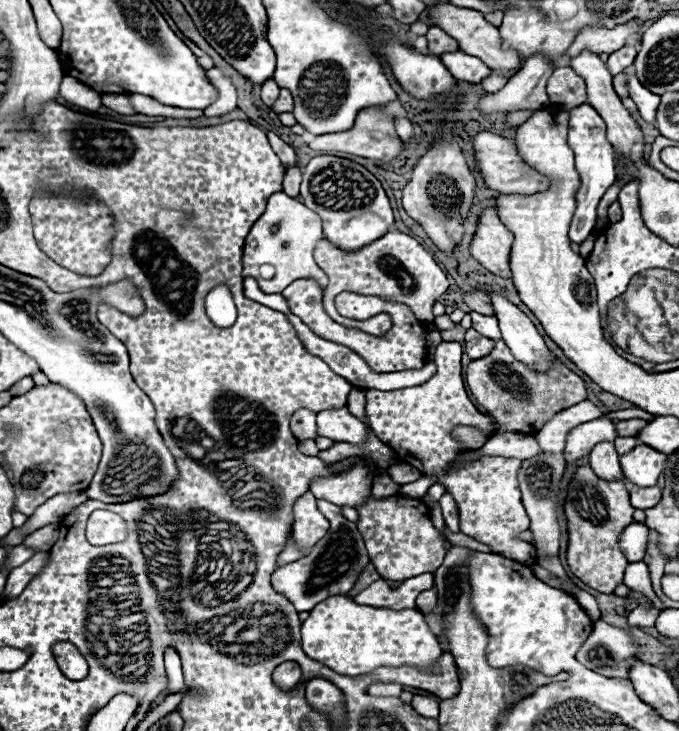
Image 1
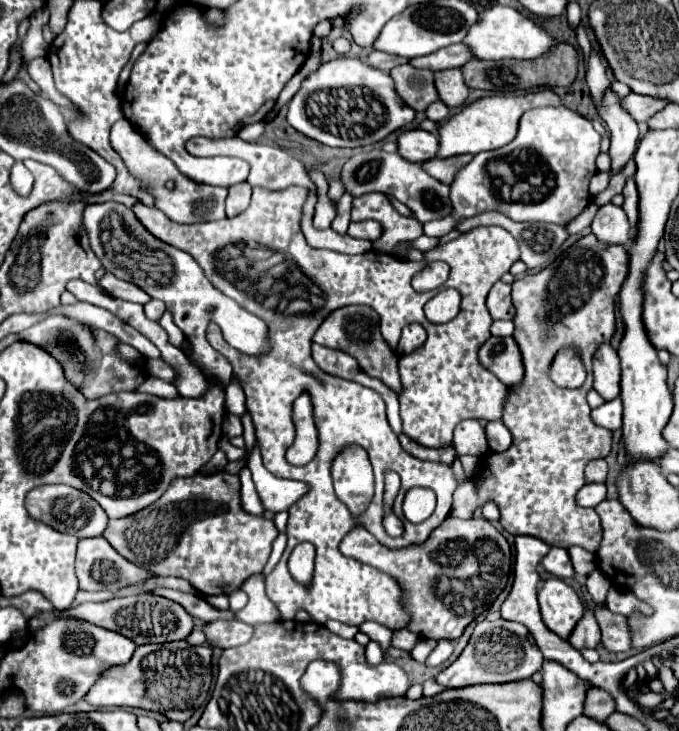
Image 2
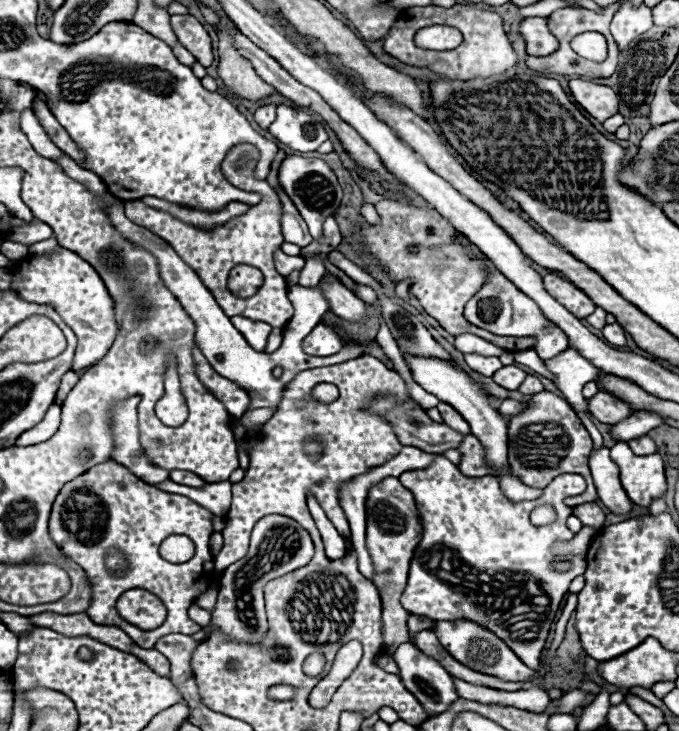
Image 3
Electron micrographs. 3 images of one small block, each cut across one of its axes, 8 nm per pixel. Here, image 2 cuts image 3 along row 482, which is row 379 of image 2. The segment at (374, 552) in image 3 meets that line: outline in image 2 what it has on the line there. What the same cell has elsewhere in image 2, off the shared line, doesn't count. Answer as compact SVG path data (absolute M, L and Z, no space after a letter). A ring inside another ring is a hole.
M344 306L344 308L338 308L336 312L332 312L320 324L320 328L314 334L314 342L322 344L322 346L328 346L328 348L342 350L346 354L352 354L358 360L360 368L368 376L374 376L374 378L382 380L396 394L402 392L402 382L400 382L400 374L398 374L398 354L382 338L380 318L370 306Z

